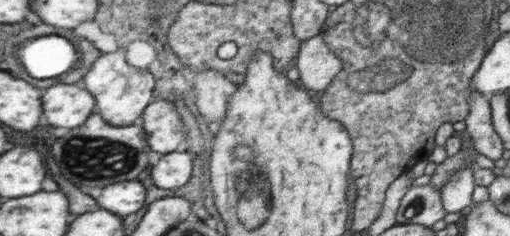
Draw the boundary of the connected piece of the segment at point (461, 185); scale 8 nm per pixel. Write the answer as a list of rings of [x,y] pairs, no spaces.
[[[462,167],[458,169],[449,176],[449,179],[439,190],[442,208],[447,213],[458,212],[464,206],[472,204],[470,195],[474,186],[473,168]]]

